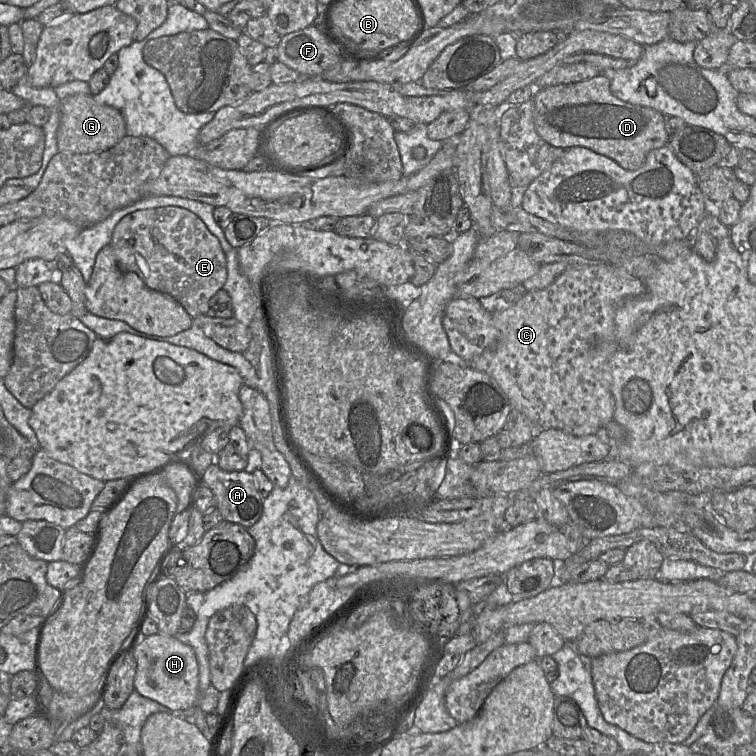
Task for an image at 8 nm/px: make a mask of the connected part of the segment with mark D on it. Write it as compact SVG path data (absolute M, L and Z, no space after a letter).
M602 73L589 80L538 89L532 99L536 131L547 143L562 149L586 147L613 159L629 171L642 167L647 154L665 146L670 138L665 115L614 96L610 80Z

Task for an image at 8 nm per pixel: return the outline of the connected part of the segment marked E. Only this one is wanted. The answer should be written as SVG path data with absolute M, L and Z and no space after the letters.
M178 206L138 210L123 217L115 226L110 243L123 272L134 272L152 290L170 295L195 318L206 315L208 302L227 280L227 260L219 240L193 212Z

